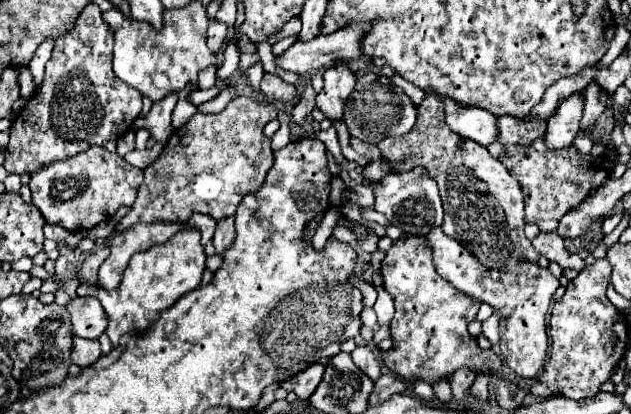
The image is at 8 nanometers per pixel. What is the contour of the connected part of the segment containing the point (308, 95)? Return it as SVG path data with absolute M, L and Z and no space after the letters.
M306 82L304 88L302 88L302 92L300 92L300 102L292 110L292 118L295 118L295 122L302 122L306 118L306 114L312 112L312 108L316 106L314 98L316 98L316 92L314 92L312 84Z

